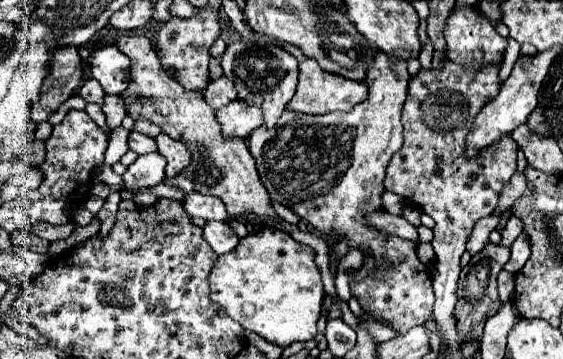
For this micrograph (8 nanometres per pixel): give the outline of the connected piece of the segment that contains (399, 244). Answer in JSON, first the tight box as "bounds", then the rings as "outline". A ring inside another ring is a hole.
{"bounds":[249,51,440,334],"outline":[[[383,51],[373,53],[373,67],[369,67],[365,83],[369,85],[369,97],[355,105],[347,113],[329,113],[329,115],[297,115],[297,111],[285,109],[277,127],[257,127],[249,135],[249,151],[257,159],[259,177],[269,191],[269,195],[281,205],[295,211],[303,221],[313,225],[317,231],[335,239],[337,235],[345,235],[349,247],[359,247],[363,253],[371,251],[377,269],[361,283],[351,281],[351,293],[357,295],[361,307],[373,313],[379,319],[389,321],[399,333],[409,331],[411,327],[422,325],[430,331],[440,334],[440,328],[433,319],[433,285],[427,267],[415,255],[415,241],[407,241],[395,235],[387,235],[383,231],[365,227],[363,215],[381,207],[381,195],[385,191],[383,177],[385,167],[393,153],[401,149],[403,143],[403,125],[401,125],[401,109],[407,97],[407,81],[409,81],[407,61],[397,59],[395,55],[385,55]]]}

